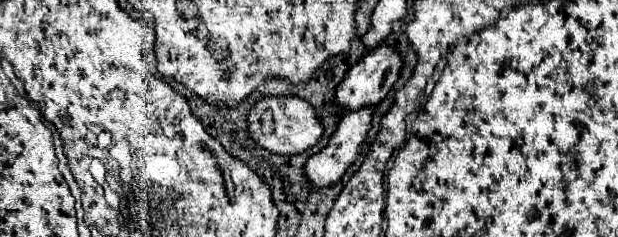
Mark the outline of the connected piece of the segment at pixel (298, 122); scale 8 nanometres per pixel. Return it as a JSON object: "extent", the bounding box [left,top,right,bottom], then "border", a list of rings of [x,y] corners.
{"extent":[247,97,323,155],"border":[[[265,97],[251,109],[247,121],[251,137],[255,137],[255,141],[259,141],[259,145],[263,145],[267,151],[279,155],[303,153],[317,145],[323,135],[323,125],[321,119],[315,115],[315,109],[299,97]]]}

